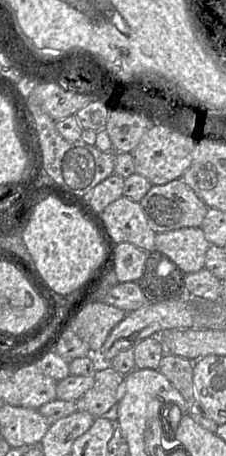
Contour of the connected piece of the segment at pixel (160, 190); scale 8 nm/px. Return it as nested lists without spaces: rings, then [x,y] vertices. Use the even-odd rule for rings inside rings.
[[[181,178],[163,185],[152,185],[139,203],[149,225],[156,233],[187,227],[201,227],[208,211],[204,202]]]

